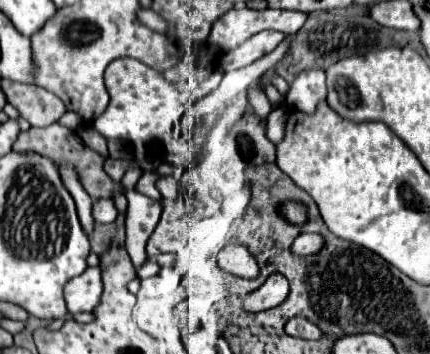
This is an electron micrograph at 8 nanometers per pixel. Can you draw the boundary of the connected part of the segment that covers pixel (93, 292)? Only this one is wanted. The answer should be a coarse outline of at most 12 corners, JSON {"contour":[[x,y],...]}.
{"contour":[[101,266],[67,282],[71,314],[93,312],[103,294]]}

